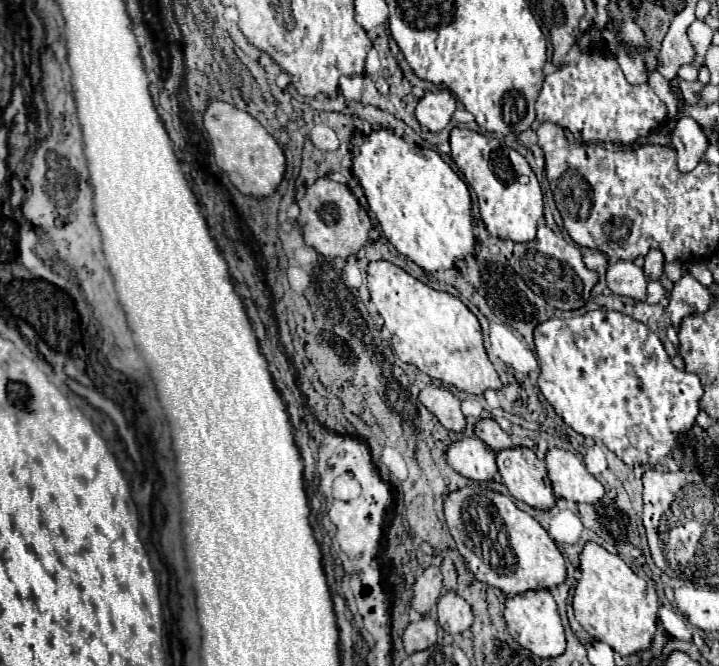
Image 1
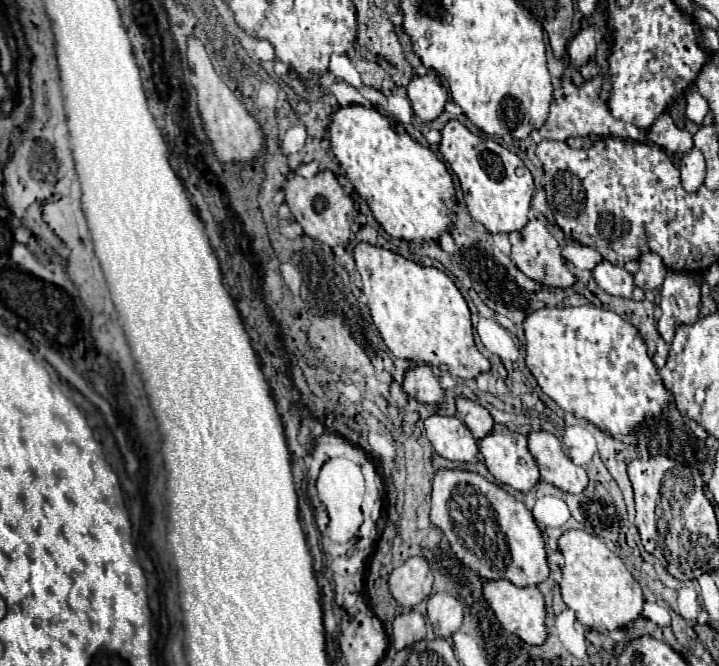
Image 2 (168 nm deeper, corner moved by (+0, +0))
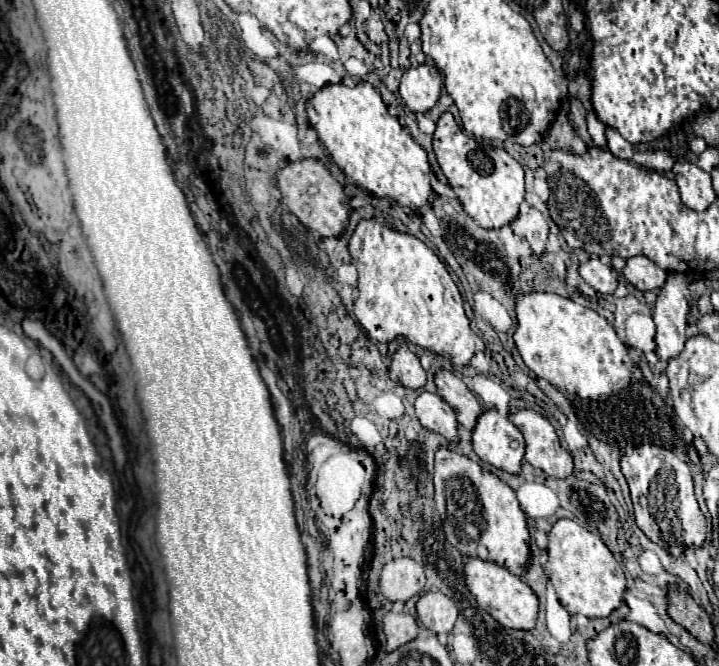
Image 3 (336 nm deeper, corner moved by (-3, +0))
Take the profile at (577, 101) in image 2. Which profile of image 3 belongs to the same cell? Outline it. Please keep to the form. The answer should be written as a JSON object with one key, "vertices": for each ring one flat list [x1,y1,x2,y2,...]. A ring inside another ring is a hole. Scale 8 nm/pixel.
{"vertices":[[589,112,589,114,587,114,587,128,589,128,589,134,591,134,595,146,605,148,605,146,607,146,607,138,605,138,607,126,597,118,595,112]]}

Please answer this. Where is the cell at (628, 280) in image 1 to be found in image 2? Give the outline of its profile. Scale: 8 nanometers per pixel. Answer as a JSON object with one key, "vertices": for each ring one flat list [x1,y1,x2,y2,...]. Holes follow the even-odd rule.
{"vertices":[[602,260,600,264,594,266,592,270,594,282,610,296,620,296,620,298,632,298,634,290,634,278,620,266,612,266,610,262]]}

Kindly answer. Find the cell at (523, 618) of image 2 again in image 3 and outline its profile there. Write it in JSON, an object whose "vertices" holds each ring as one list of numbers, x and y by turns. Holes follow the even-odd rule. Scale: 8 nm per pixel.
{"vertices":[[465,558,465,582,469,592,475,596,477,604,487,610,501,626,511,630,533,630,537,624,537,612,539,612,539,598,537,594,517,576,507,572,505,568,483,562,479,558]]}

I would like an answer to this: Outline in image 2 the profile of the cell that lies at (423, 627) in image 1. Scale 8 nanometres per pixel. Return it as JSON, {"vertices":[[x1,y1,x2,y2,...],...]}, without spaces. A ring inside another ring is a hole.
{"vertices":[[410,610,410,612,398,614,394,618,392,630,394,630,394,648,402,650,402,648,426,638,426,620,420,612]]}

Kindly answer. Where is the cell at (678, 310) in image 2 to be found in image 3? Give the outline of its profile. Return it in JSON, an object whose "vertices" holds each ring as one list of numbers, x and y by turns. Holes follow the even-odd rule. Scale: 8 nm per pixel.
{"vertices":[[669,274,665,286,659,290,653,320,657,326,655,336,655,352,661,360,669,360,677,356,685,346,685,330,689,316,689,290,691,278,687,274]]}

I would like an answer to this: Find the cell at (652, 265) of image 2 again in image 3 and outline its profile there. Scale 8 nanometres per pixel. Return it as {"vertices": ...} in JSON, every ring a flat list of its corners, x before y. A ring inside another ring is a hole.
{"vertices":[[635,256,627,260,625,266,625,276,627,280,641,292,647,290,659,290,665,280,667,280,667,272,663,268,659,268,653,260,649,260,647,256]]}

